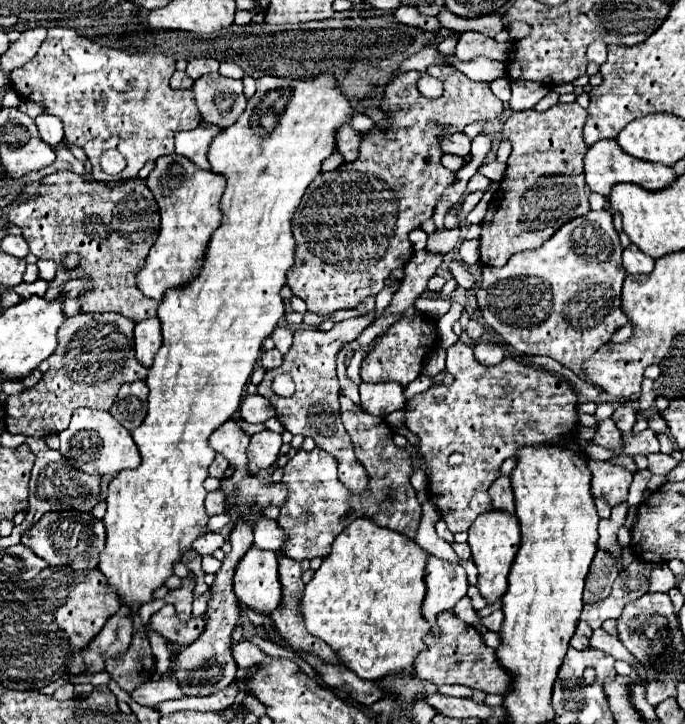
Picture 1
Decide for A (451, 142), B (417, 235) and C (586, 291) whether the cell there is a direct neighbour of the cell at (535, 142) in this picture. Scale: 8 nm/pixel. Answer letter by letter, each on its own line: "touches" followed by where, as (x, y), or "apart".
A: apart
B: apart
C: touches (541, 244)

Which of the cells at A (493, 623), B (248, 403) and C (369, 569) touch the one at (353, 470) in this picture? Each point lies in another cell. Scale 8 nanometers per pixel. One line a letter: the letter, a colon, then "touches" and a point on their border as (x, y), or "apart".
A: apart
B: touches (268, 400)
C: apart

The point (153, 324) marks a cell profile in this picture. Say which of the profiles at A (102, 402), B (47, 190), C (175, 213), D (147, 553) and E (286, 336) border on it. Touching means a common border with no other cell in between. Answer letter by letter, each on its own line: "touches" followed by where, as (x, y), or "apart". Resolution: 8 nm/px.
A: touches (134, 349)
B: touches (145, 319)
C: apart
D: touches (161, 340)
E: apart

